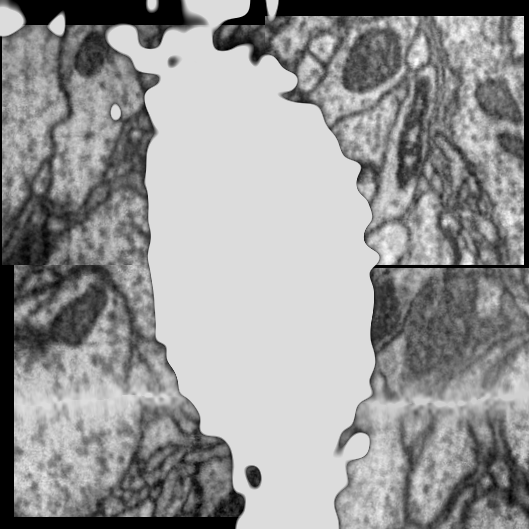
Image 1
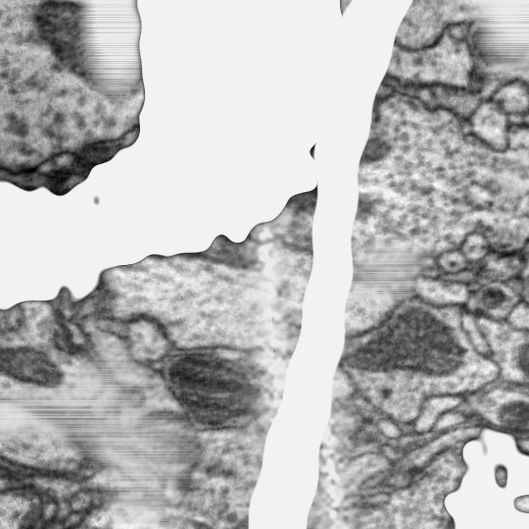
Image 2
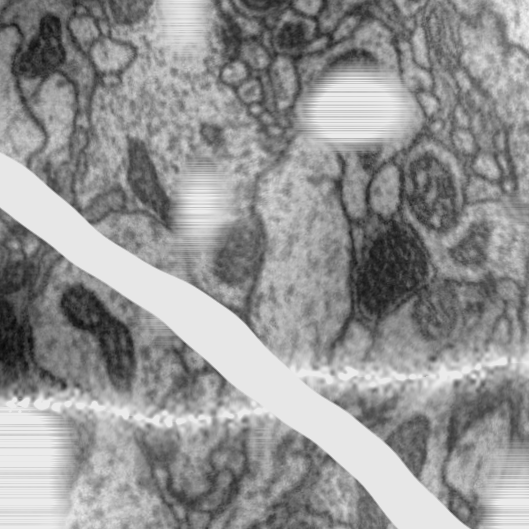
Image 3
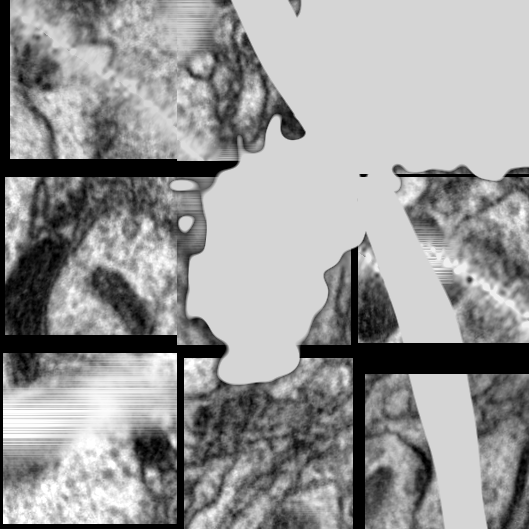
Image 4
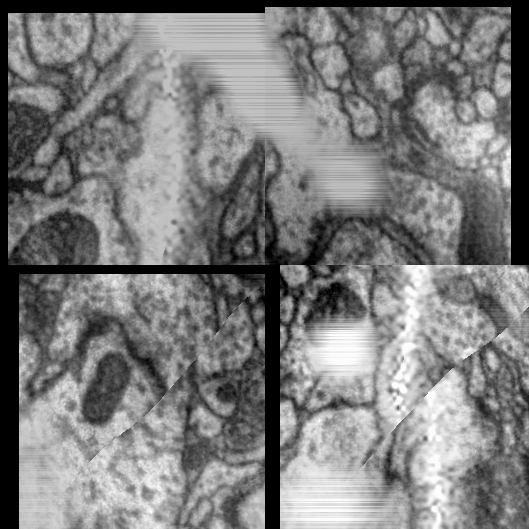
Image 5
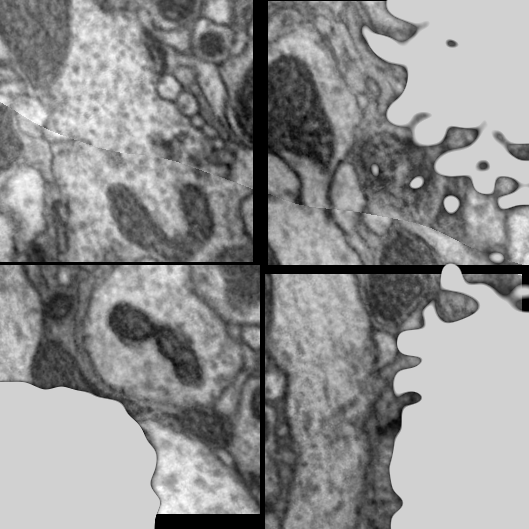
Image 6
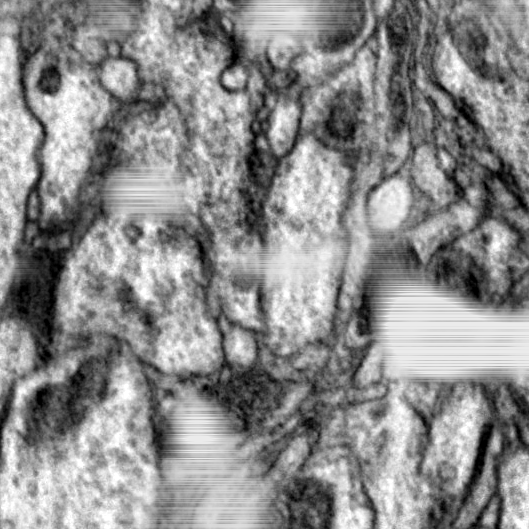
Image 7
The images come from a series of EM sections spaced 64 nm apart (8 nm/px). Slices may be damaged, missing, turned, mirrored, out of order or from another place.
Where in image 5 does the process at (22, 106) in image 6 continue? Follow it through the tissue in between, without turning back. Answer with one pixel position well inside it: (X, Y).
(365, 118)

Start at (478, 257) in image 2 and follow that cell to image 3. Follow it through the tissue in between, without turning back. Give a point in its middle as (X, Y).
(235, 73)

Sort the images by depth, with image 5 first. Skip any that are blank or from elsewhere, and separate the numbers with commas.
5, 1, 7, 4, 2, 3, 6

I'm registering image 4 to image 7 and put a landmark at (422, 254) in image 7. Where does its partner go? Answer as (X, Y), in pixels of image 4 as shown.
(445, 227)

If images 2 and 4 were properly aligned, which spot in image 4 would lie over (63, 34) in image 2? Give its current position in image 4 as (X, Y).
(22, 472)

